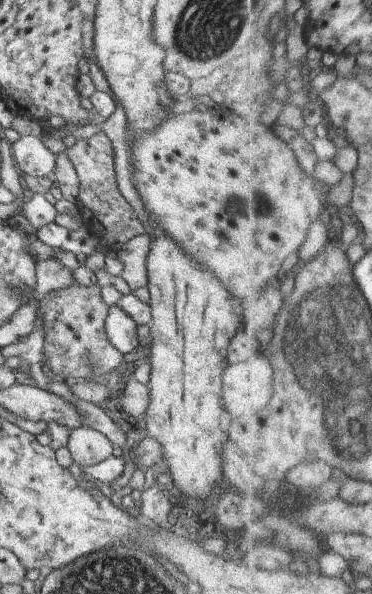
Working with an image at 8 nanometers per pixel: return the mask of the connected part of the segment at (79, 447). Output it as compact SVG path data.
M77 427L70 431L66 442L72 462L81 470L99 464L112 454L112 444L106 436L89 427Z

